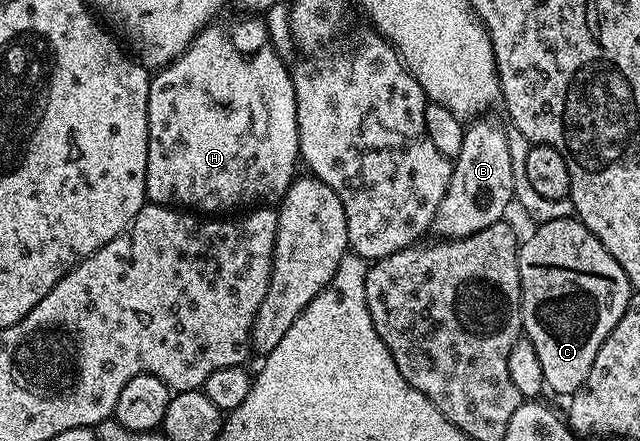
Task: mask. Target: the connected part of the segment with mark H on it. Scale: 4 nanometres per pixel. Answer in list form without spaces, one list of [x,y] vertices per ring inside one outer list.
[[[241,17],[238,23],[233,23],[230,27],[217,26],[204,27],[177,60],[160,68],[149,80],[149,144],[147,145],[147,177],[145,178],[145,194],[148,202],[162,203],[165,207],[192,209],[197,213],[233,213],[236,207],[256,209],[266,205],[280,204],[298,174],[297,167],[299,168],[301,150],[299,149],[299,125],[297,124],[293,76],[286,60],[278,55],[275,49],[273,38],[269,36],[266,20],[261,17]]]

